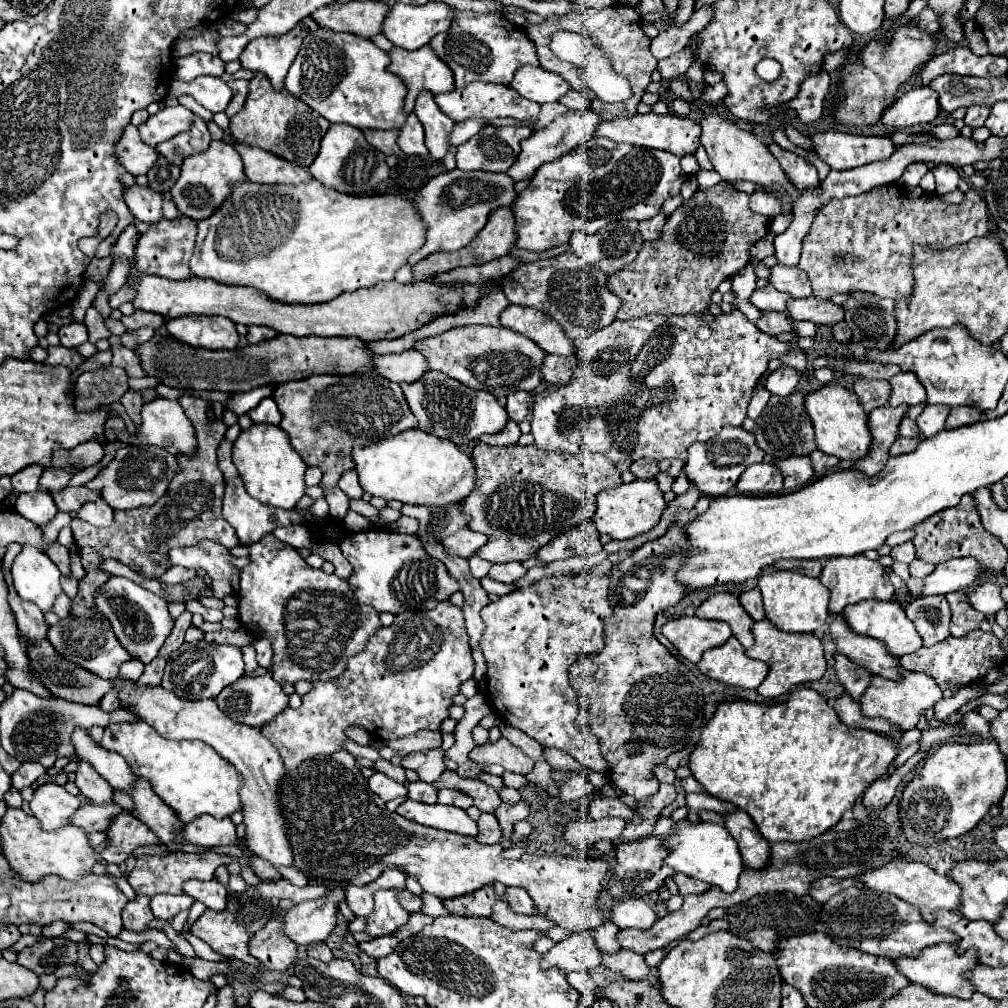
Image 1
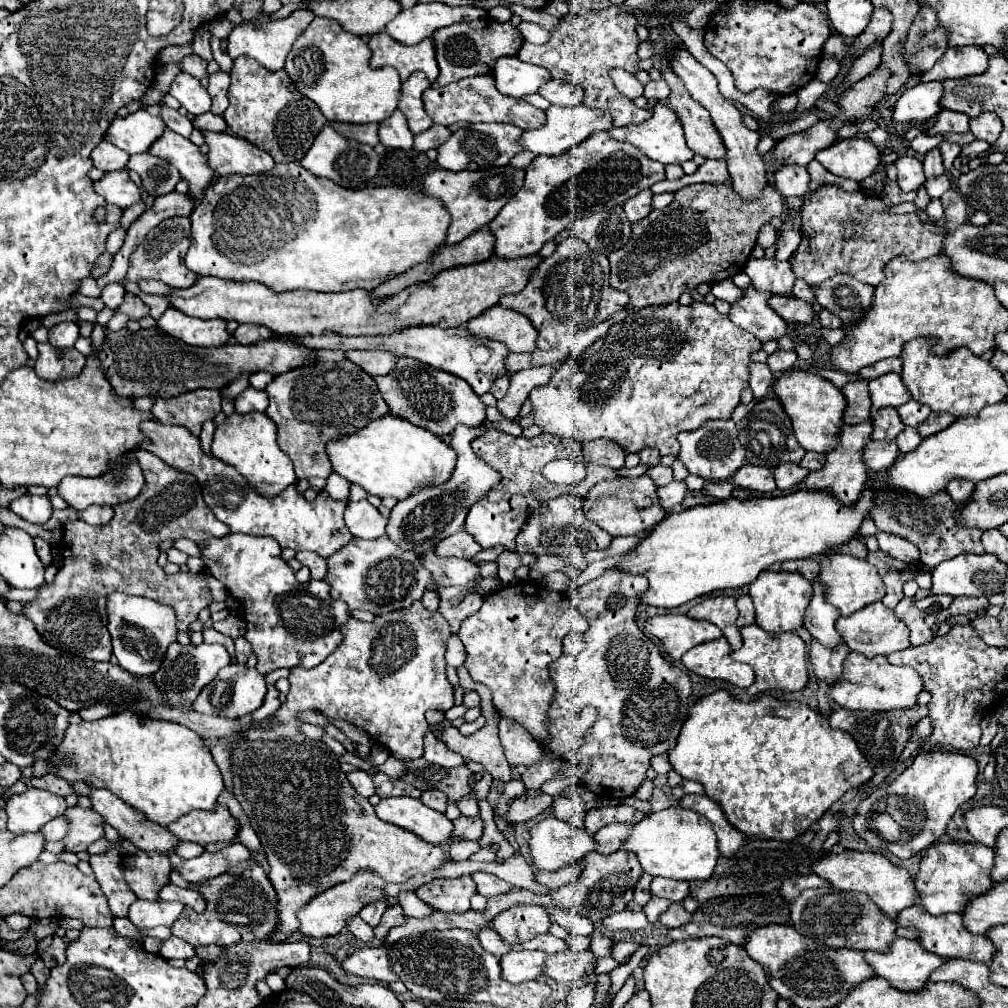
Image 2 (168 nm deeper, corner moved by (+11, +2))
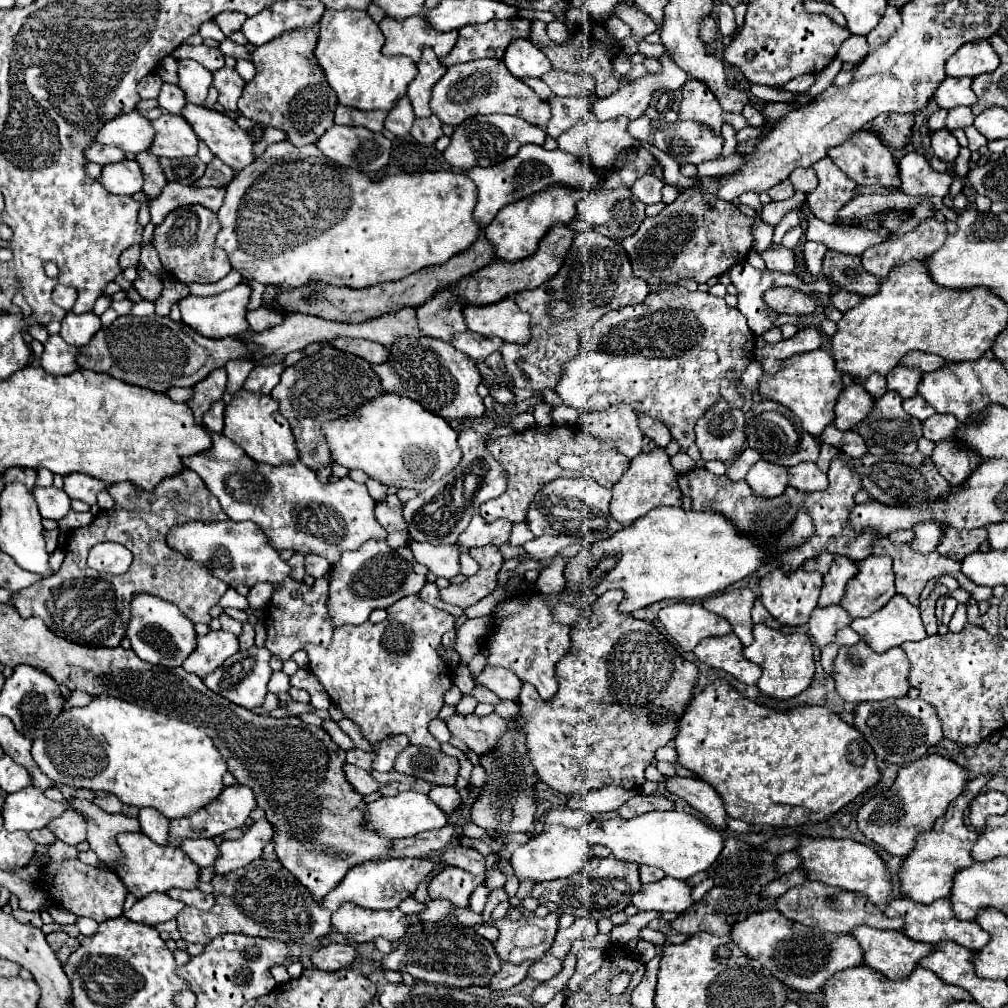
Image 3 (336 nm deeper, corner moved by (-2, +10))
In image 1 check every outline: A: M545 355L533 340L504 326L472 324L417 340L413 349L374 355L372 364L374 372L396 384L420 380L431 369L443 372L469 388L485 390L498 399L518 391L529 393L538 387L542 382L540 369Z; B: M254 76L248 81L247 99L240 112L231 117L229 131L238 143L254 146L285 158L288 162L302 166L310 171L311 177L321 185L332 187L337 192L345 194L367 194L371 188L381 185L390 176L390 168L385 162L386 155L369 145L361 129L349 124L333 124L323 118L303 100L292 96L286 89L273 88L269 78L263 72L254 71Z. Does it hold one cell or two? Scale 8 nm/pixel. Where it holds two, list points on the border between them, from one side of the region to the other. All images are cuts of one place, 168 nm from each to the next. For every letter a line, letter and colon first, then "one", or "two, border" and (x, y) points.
A: two, border (413, 349), (416, 349), (421, 354), (427, 362), (429, 369)
B: two, border (331, 123), (320, 140), (318, 152), (309, 168)

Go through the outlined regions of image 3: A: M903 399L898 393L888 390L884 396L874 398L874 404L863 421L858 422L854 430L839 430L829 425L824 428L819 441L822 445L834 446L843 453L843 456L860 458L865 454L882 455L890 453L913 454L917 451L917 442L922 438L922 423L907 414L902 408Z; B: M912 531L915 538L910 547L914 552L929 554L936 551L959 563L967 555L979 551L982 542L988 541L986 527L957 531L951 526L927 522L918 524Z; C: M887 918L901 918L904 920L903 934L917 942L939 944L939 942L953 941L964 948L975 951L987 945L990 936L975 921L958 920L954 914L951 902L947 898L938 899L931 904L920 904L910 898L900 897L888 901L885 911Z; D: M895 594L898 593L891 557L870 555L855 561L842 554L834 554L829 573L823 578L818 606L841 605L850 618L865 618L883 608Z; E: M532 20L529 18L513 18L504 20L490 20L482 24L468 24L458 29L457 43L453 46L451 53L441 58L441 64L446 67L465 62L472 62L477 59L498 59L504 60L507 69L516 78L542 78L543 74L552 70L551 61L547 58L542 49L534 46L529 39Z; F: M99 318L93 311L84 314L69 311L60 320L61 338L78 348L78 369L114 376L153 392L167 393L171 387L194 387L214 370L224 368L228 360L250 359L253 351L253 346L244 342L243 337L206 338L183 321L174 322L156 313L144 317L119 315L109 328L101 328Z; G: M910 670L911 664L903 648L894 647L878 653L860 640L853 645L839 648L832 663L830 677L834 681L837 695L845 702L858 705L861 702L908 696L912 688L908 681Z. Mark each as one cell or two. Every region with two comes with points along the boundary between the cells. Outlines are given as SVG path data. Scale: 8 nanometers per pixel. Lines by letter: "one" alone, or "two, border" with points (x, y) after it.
A: two, border (853, 430), (861, 436), (868, 452)
B: two, border (940, 525), (943, 535), (935, 548), (936, 550)
C: one
D: two, border (856, 561), (857, 572), (846, 583), (840, 604)
E: two, border (527, 39), (516, 37), (504, 49), (503, 58)
F: two, border (100, 327), (85, 345), (78, 348)
G: one

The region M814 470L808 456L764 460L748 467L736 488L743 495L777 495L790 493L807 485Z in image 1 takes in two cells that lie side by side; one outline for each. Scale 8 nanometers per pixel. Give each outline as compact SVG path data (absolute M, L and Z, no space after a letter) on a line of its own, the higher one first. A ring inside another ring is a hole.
M792 456L779 460L772 459L784 478L784 493L797 491L813 478L814 470L808 456Z
M767 459L748 467L736 488L743 495L777 495L784 491L784 478L776 463Z

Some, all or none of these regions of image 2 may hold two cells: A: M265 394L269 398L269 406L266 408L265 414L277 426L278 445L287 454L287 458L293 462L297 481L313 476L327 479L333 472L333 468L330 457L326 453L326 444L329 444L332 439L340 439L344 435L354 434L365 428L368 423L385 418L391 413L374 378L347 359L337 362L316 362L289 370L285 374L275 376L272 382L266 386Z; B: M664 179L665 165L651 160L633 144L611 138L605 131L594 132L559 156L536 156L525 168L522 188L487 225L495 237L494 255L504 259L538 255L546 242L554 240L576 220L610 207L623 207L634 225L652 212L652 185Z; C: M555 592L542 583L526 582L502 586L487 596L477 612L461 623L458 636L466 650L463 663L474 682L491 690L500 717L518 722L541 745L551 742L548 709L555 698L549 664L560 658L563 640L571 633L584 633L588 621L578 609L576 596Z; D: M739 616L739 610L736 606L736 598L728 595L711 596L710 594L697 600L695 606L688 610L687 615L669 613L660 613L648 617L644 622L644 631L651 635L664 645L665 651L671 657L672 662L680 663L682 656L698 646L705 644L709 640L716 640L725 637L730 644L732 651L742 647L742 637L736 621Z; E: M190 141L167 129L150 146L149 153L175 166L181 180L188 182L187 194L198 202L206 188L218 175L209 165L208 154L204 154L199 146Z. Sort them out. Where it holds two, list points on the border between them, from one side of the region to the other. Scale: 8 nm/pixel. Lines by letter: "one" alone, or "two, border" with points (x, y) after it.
A: one
B: two, border (650, 189), (644, 189), (628, 198), (624, 202), (623, 207)
C: one
D: two, border (686, 615), (696, 619), (711, 621), (721, 631), (723, 636)
E: one

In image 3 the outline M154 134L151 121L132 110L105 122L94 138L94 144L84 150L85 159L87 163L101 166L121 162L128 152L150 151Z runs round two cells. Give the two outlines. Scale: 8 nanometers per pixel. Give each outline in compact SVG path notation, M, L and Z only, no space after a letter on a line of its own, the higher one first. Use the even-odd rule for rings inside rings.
M132 110L105 122L95 136L94 143L115 146L125 153L137 154L150 151L154 134L151 121Z
M94 143L84 150L87 163L94 162L105 166L105 164L117 163L125 160L125 152L115 148L115 146L104 146L104 144Z

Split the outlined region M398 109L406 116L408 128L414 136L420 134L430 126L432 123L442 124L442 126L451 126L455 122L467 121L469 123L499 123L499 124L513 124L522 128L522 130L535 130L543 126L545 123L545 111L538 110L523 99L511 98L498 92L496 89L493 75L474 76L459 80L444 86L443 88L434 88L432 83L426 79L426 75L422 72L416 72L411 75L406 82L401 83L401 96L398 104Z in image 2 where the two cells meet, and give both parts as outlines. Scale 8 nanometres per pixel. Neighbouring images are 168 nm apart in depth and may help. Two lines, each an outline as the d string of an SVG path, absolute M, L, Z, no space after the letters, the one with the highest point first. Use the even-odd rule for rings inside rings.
M416 72L406 82L401 83L398 109L406 116L408 128L414 136L428 130L433 123L430 116L426 114L422 101L422 94L430 87L432 83L422 72Z
M493 75L474 76L443 88L430 87L422 94L426 114L435 124L451 126L455 122L513 124L522 130L535 130L545 123L545 111L538 110L523 99L498 92Z

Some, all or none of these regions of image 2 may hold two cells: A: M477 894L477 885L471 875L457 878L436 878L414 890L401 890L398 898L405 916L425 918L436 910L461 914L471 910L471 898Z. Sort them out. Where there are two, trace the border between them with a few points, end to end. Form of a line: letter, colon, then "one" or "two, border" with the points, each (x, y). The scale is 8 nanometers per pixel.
A: two, border (415, 890), (415, 893), (434, 911)

